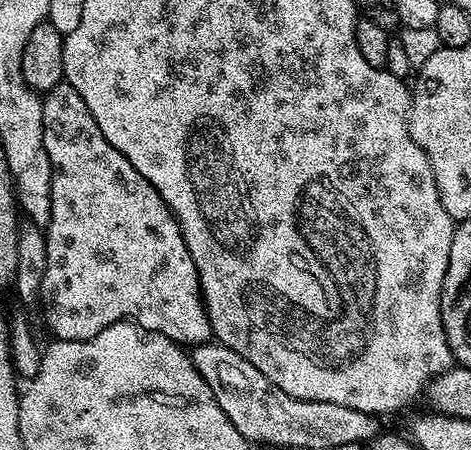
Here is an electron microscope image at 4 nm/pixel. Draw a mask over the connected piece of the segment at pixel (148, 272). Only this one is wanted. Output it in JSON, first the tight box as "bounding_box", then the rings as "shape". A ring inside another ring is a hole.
{"bounding_box":[39,83,213,347],"shape":[[[68,83],[56,85],[50,93],[44,94],[41,106],[43,107],[43,147],[51,159],[53,178],[51,179],[51,219],[49,224],[44,226],[47,271],[43,271],[39,306],[41,305],[42,311],[45,312],[45,325],[53,332],[52,336],[59,341],[86,341],[99,335],[99,331],[111,327],[116,321],[130,320],[143,326],[147,331],[162,333],[167,339],[176,341],[182,347],[206,344],[213,337],[213,328],[205,310],[205,300],[201,298],[201,284],[199,275],[195,271],[195,259],[191,259],[191,251],[187,251],[187,243],[181,234],[181,224],[178,223],[177,216],[169,210],[167,203],[163,203],[159,191],[155,191],[155,187],[151,187],[151,183],[147,183],[147,179],[143,179],[143,175],[139,175],[139,171],[135,171],[135,167],[127,163],[124,155],[115,151],[111,143],[107,143],[103,131],[99,131],[99,123],[95,123],[91,111],[87,111],[87,103],[83,103],[75,87],[71,87]]]}

